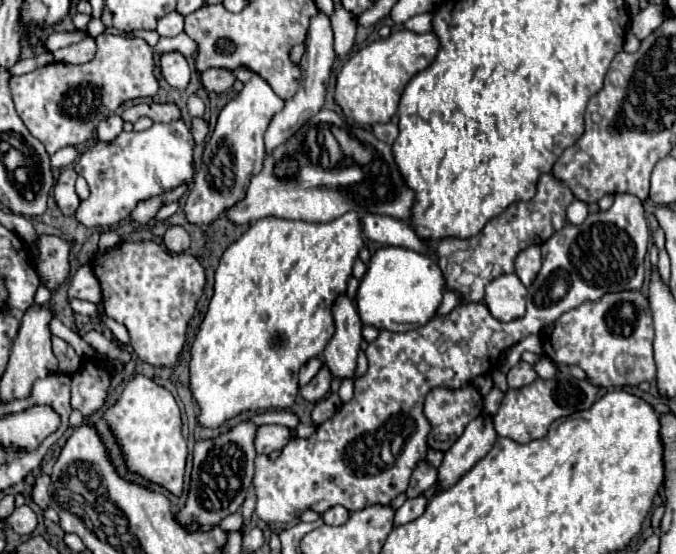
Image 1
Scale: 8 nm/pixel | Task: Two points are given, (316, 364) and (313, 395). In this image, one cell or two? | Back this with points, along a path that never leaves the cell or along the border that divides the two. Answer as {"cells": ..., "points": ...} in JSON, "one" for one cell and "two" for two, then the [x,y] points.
{"cells":"two","points":[[301,388],[304,385],[307,385],[320,372],[320,369],[322,369],[323,366]]}

